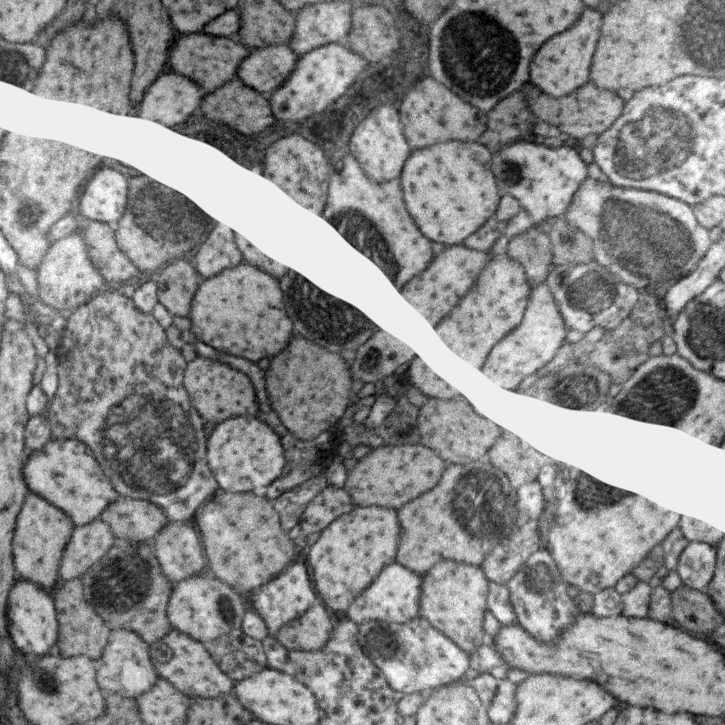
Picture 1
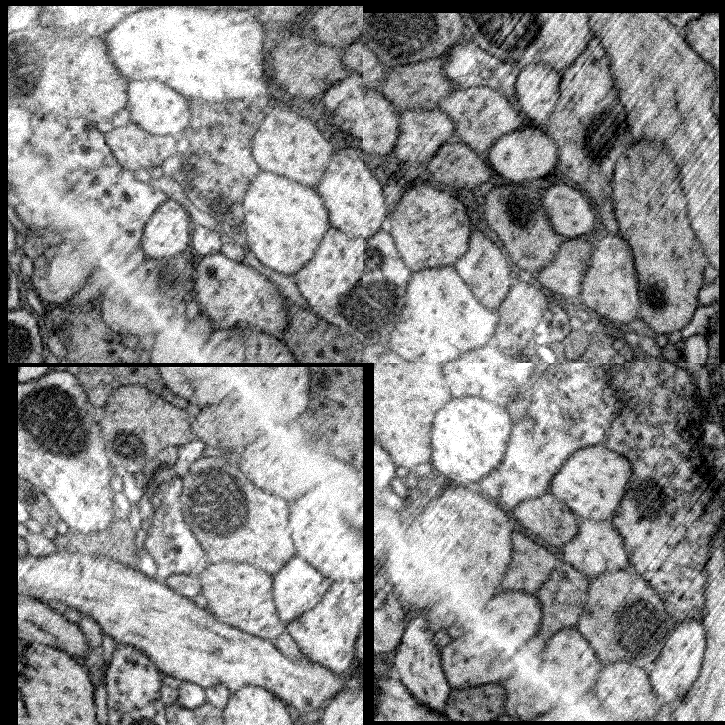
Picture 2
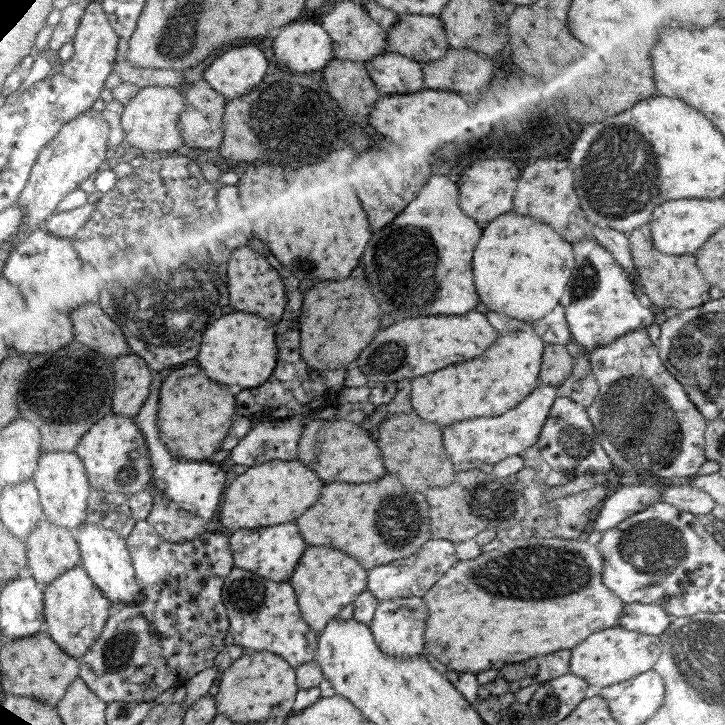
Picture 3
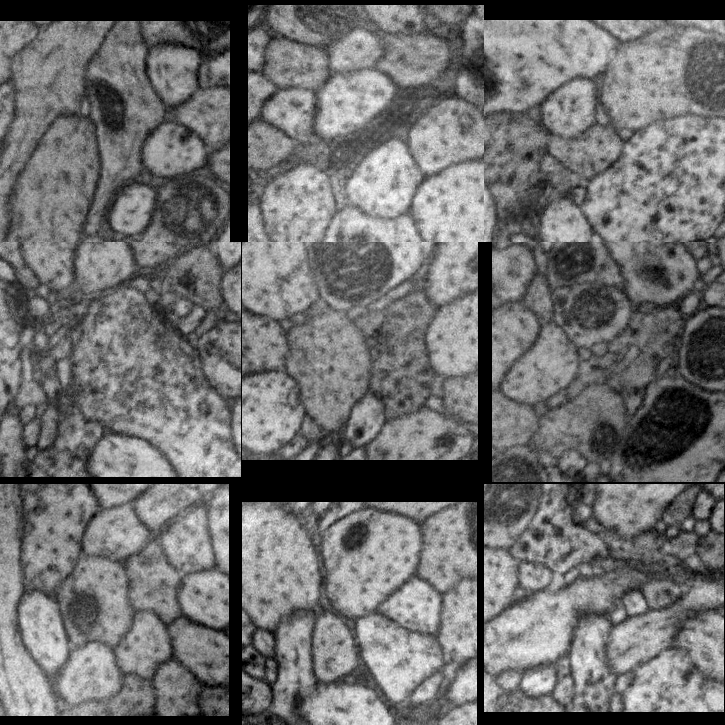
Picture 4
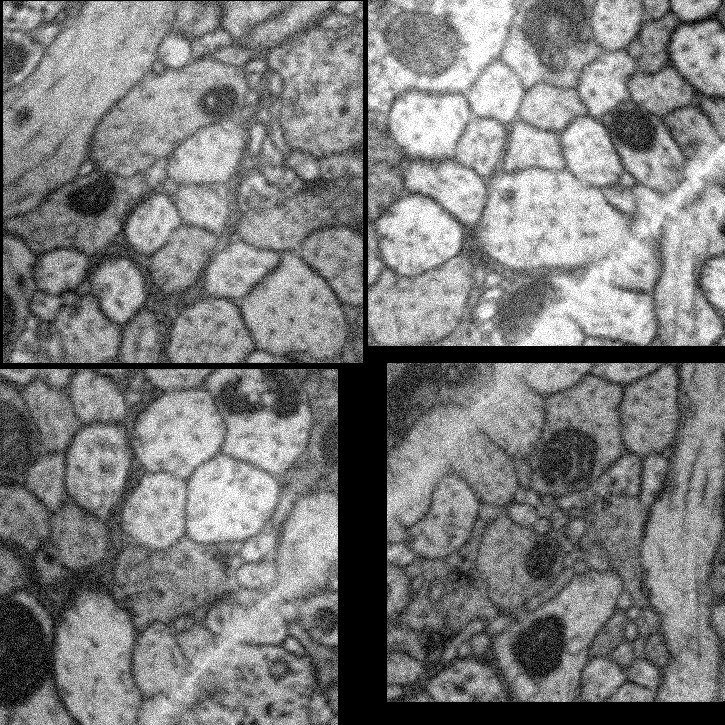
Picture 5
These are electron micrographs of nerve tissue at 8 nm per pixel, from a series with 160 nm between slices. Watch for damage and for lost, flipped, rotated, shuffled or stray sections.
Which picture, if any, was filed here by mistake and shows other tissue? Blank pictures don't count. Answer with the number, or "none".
none

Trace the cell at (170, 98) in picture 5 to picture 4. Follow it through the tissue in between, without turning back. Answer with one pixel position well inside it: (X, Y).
(46, 209)

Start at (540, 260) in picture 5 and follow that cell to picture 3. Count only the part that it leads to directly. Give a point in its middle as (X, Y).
(195, 411)

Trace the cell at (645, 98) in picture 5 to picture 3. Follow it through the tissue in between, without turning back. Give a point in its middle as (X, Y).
(19, 512)

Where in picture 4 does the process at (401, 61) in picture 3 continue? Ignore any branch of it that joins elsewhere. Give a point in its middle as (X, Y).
(291, 111)

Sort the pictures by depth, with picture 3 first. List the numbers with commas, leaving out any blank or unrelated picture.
3, 1, 4, 2, 5

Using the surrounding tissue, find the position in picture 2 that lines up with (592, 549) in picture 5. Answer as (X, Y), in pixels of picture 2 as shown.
(114, 505)

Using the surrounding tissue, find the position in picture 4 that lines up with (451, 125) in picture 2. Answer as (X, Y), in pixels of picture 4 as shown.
(282, 108)

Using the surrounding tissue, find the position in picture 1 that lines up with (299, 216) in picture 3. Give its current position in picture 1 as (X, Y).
(212, 311)

